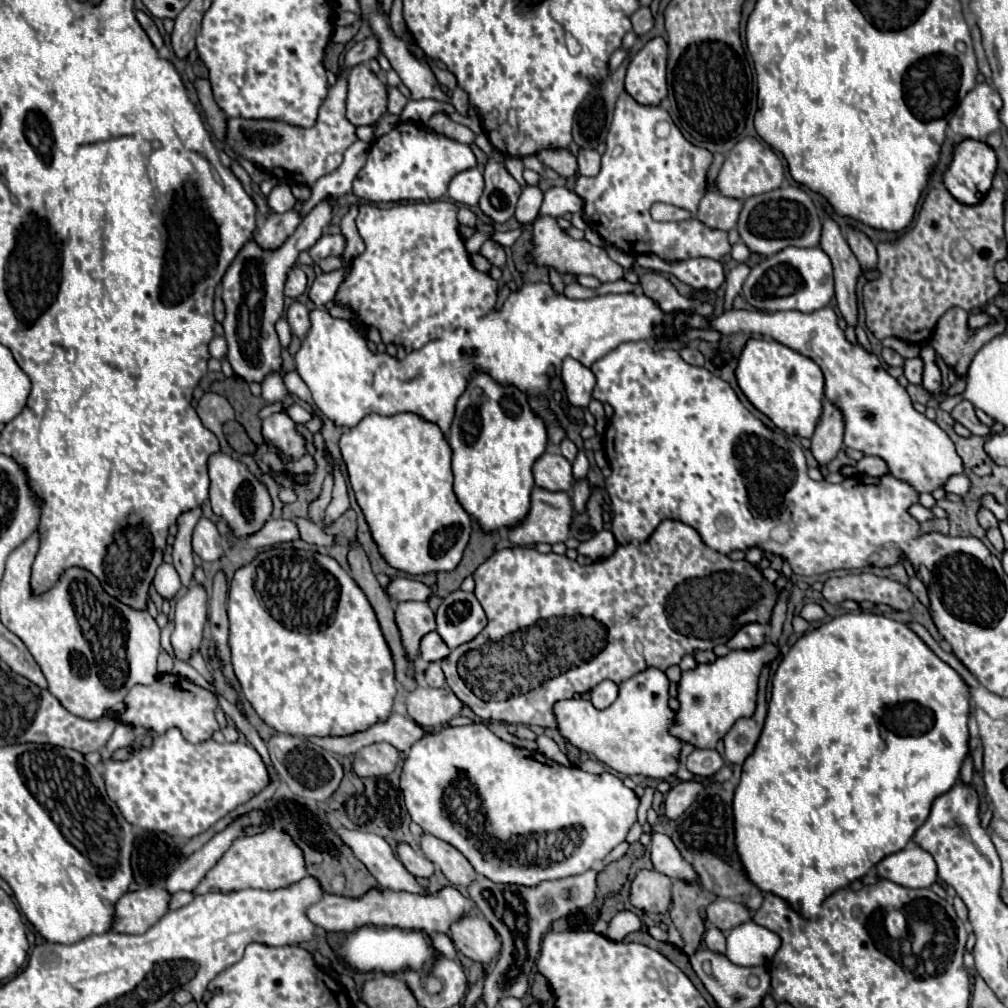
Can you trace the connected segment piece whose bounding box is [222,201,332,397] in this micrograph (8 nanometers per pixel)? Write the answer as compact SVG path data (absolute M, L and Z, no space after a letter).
M318 203L296 227L296 231L278 247L264 249L250 239L236 255L222 279L222 301L226 305L224 337L228 341L228 361L238 377L244 381L258 381L249 384L251 393L260 397L264 375L268 371L280 371L280 343L274 331L274 323L284 313L284 283L290 267L296 265L300 251L308 251L326 231L332 217L332 203Z

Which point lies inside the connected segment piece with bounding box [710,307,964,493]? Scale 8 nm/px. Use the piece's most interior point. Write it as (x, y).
(879, 417)

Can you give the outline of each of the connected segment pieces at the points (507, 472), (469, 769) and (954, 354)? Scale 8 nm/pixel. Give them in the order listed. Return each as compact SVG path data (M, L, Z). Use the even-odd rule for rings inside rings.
M476 375L476 379L468 383L468 391L464 391L464 395L458 399L448 443L452 447L454 493L464 511L478 521L480 531L496 533L500 529L512 529L520 525L530 511L530 493L534 489L532 465L546 451L548 443L544 421L532 413L526 395L516 391L516 387L500 387L498 383L492 383L488 375Z
M484 723L444 729L438 735L426 735L416 741L404 759L400 789L412 821L426 833L456 847L478 875L492 883L514 883L524 887L536 887L542 881L566 879L594 869L626 839L638 809L638 797L632 789L624 787L616 775L592 775L580 767L552 763L544 755L502 741ZM536 759L544 759L544 763ZM452 789L460 789L460 795L462 789L478 791L482 807L486 809L486 831L500 843L508 843L518 835L570 829L570 841L574 845L570 857L548 867L524 867L516 859L482 857L478 839L470 839L472 835L468 829L452 819Z
M960 307L948 309L940 323L936 325L936 331L930 339L930 345L936 349L936 353L956 369L958 375L962 375L974 355L996 335L1006 331L1006 321L1000 317L998 325L986 325L982 329L970 331L968 329L968 311Z

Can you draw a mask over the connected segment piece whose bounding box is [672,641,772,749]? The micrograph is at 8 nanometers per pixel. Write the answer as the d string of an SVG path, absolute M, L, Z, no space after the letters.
M766 641L764 647L758 647L756 651L730 651L714 663L698 665L694 671L684 671L678 683L680 709L676 711L672 735L698 749L714 749L738 719L752 717L756 711L760 669L772 659L768 645L770 643Z

